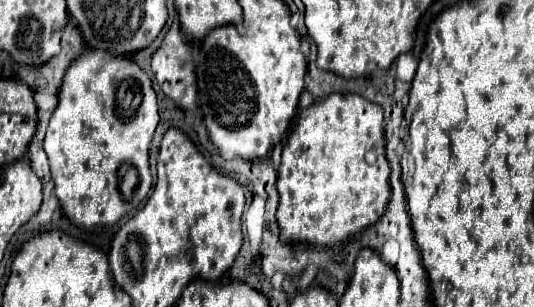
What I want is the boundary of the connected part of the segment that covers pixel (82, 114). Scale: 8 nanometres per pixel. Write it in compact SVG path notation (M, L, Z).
M87 49L69 65L59 89L59 105L51 115L43 139L43 149L49 157L57 199L71 223L83 225L91 231L95 227L113 225L125 213L143 205L153 183L149 171L149 145L157 123L157 95L151 87L151 79L135 61L109 51Z

